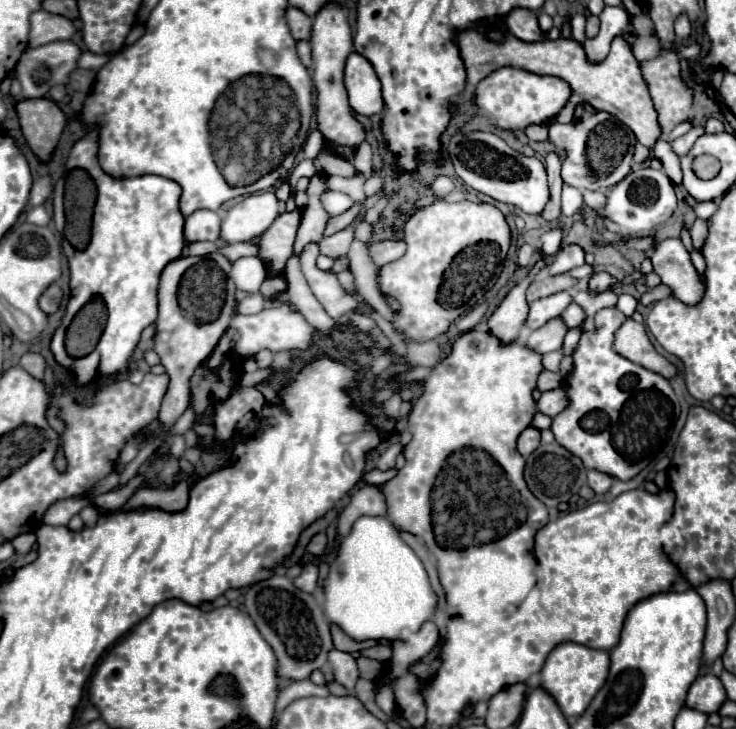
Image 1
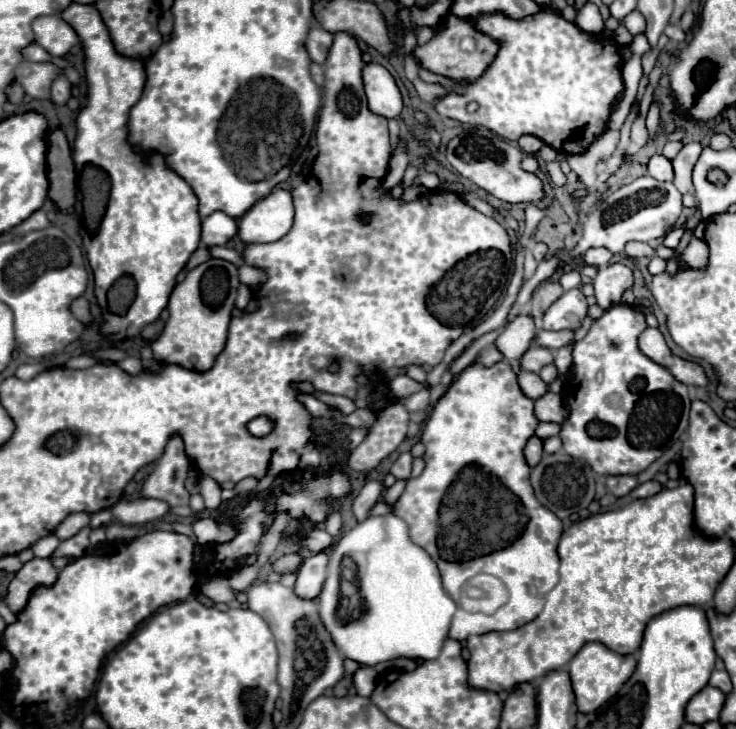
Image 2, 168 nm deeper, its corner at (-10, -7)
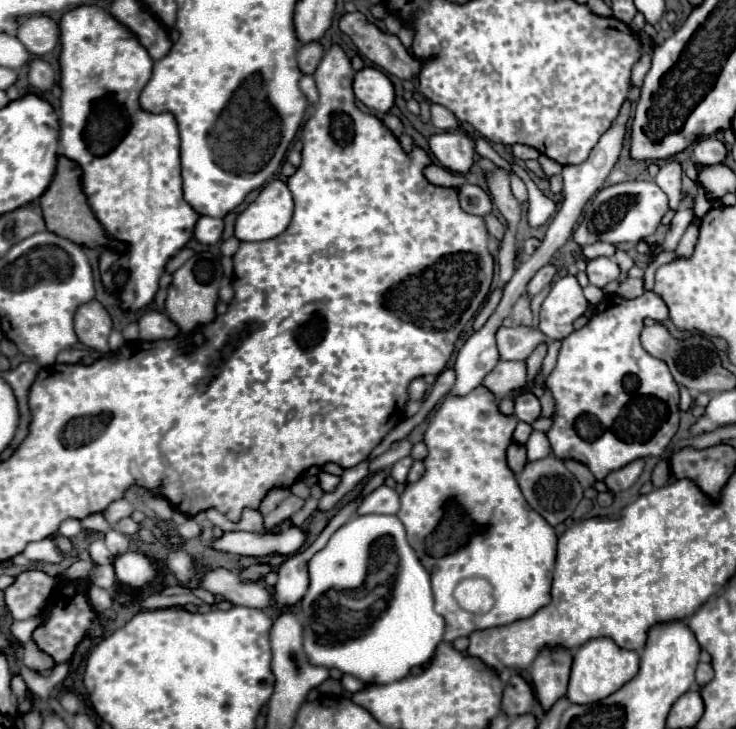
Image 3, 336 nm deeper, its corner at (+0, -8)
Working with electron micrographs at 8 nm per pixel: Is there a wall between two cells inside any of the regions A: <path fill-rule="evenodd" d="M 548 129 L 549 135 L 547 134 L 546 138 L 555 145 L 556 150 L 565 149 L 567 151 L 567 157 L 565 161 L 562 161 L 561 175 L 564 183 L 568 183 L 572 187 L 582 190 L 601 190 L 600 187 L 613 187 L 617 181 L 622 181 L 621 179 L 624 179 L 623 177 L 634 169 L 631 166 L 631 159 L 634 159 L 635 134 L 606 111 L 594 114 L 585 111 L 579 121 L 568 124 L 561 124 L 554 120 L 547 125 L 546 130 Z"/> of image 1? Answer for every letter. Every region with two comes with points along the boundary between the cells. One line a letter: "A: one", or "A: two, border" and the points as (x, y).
A: one

